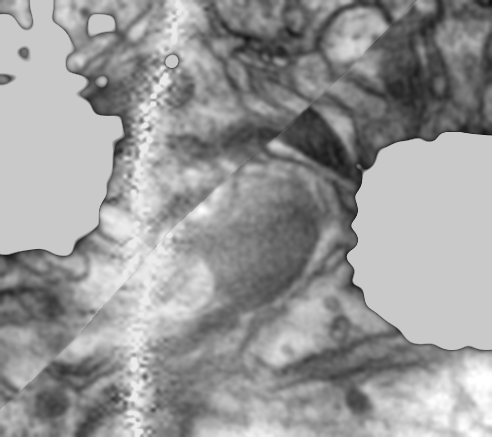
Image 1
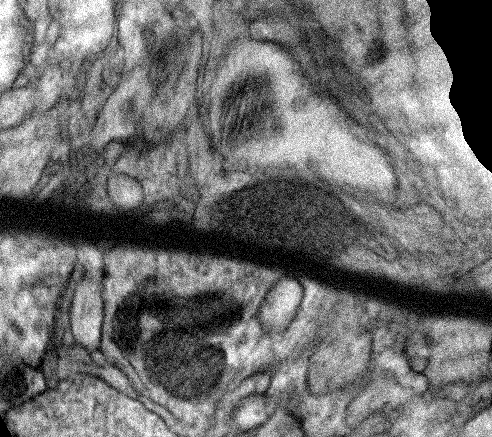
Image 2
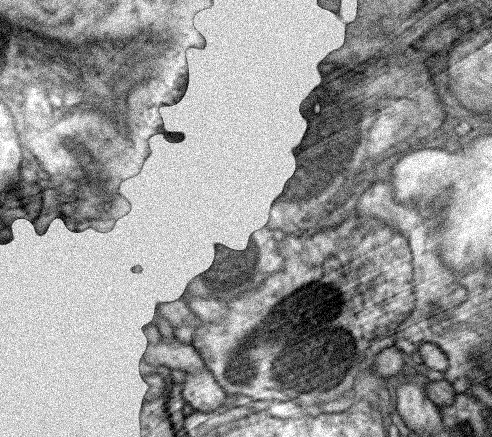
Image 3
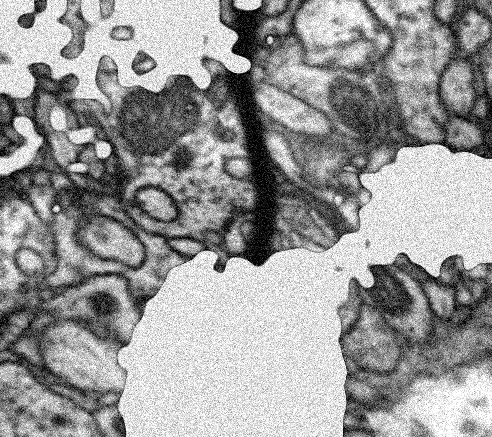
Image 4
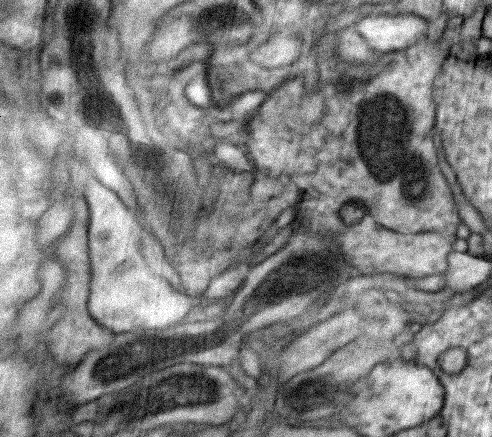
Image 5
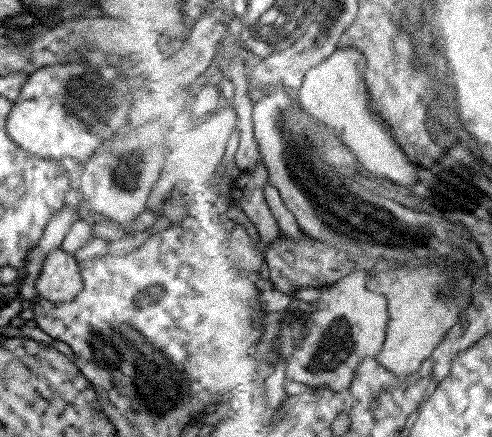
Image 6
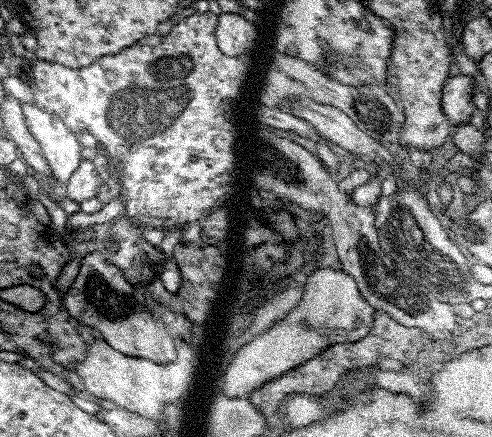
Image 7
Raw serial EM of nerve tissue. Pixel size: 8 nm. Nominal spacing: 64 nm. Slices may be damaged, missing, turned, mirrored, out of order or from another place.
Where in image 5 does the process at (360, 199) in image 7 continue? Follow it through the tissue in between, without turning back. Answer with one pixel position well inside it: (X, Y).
(243, 381)

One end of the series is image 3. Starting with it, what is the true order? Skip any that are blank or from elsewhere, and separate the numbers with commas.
3, 2, 1, 4, 5, 7, 6

